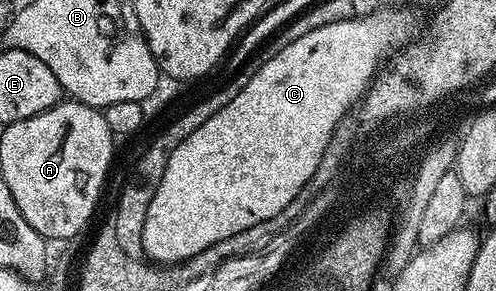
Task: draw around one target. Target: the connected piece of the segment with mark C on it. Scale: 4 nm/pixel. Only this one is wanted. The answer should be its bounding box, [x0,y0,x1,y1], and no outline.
[142,16,395,262]

